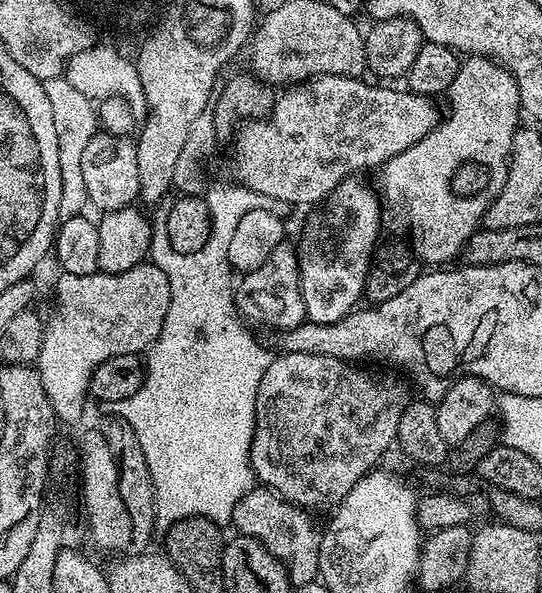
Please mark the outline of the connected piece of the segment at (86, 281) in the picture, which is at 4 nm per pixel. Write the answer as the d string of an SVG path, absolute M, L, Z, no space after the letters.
M144 262L133 266L124 272L94 272L93 274L69 274L68 272L60 271L59 277L55 280L55 309L51 312L51 317L46 317L45 327L43 329L43 340L40 343L40 352L37 359L37 371L41 378L41 386L45 388L45 394L49 398L49 406L53 406L55 411L56 421L67 424L75 424L83 416L83 399L88 399L89 389L91 386L91 378L93 370L105 362L109 358L115 358L117 354L143 354L151 347L151 343L157 338L157 334L161 334L161 326L165 314L169 310L169 302L171 295L169 294L169 278L165 278L165 272L158 268L155 264Z

